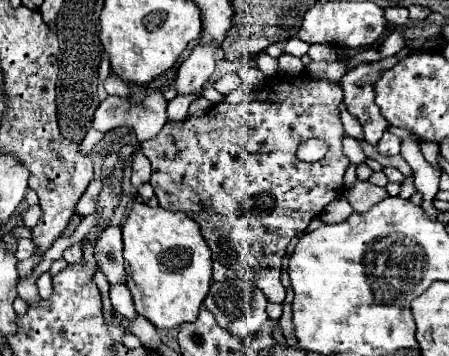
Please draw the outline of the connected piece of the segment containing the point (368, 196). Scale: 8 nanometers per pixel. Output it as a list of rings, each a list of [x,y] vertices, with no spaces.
[[[356,182],[346,192],[346,196],[348,196],[348,202],[352,204],[354,212],[368,212],[374,204],[388,198],[388,192],[386,192],[386,188],[378,188],[368,182]]]

